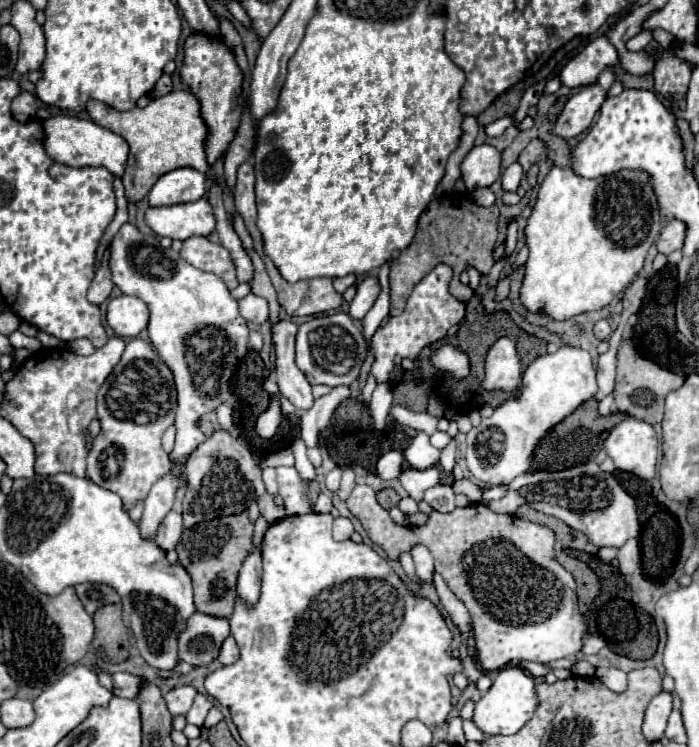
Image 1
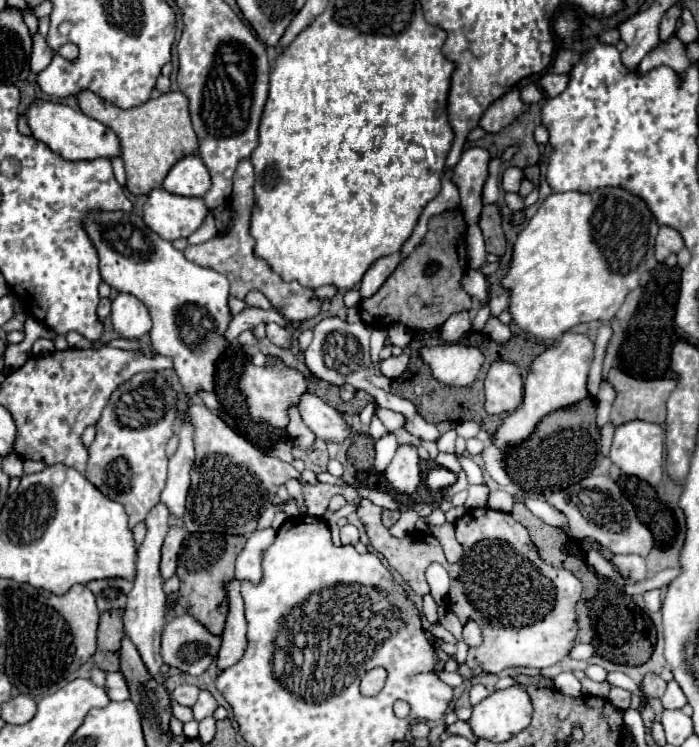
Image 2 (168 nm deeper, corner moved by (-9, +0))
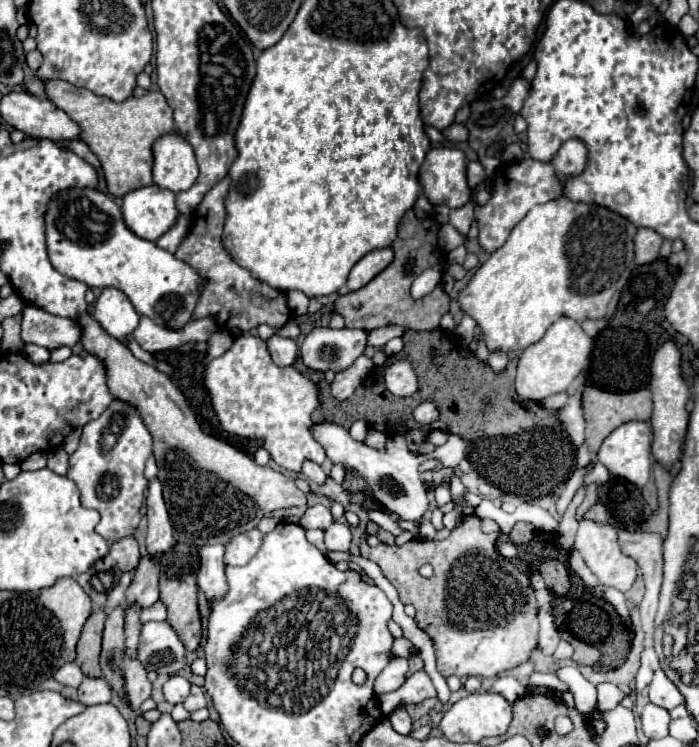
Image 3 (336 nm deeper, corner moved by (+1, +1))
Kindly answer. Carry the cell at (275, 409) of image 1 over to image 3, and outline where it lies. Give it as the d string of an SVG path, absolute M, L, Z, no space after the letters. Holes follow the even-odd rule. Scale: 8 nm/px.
M306 462L306 466L302 466L302 474L310 480L310 482L314 482L314 484L324 484L326 482L326 474L324 474L324 470L318 466L318 464L314 464L314 462Z

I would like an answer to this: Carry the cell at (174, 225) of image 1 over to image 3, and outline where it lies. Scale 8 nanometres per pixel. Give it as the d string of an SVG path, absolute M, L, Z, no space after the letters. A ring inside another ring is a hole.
M156 184L132 190L122 198L122 218L136 236L156 242L178 218L174 192Z

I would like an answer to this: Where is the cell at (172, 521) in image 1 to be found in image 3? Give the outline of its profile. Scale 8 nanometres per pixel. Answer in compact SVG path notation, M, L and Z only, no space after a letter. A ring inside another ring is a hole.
M144 556L126 588L126 604L136 604L140 610L158 602L158 562Z

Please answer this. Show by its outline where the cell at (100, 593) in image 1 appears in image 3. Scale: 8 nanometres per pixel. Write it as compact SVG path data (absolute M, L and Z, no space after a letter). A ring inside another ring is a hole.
M128 536L120 538L110 544L110 552L94 562L90 570L80 574L76 582L86 590L86 594L92 598L94 604L104 606L108 592L118 584L120 576L124 572L136 570L140 562L140 548L138 542Z

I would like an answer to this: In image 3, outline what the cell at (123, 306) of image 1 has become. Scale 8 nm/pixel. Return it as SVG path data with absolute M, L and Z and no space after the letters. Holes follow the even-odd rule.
M104 288L94 304L94 318L98 324L114 338L122 340L126 334L134 332L140 316L134 306L118 288Z

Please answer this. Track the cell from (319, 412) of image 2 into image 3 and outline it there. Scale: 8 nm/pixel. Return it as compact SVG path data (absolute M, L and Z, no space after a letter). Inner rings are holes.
M316 424L314 426L314 436L322 446L326 448L326 456L332 464L342 464L346 470L358 472L370 486L372 496L392 514L396 514L400 520L410 520L410 522L420 522L426 512L428 512L428 496L426 488L420 480L418 466L422 460L428 456L414 456L406 444L404 436L394 436L386 444L386 452L378 452L362 442L356 442L350 438L348 430L344 430L338 424Z

